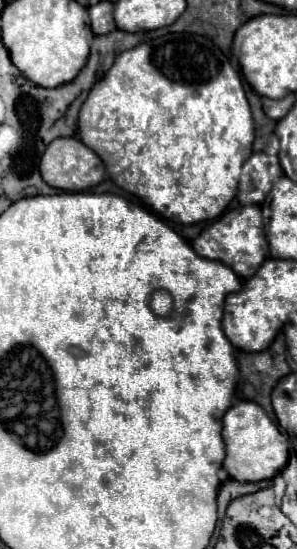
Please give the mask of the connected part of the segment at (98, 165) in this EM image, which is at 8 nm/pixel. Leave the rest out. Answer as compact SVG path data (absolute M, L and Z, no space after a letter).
M61 137L61 139L51 141L41 157L39 169L47 185L63 189L63 191L87 191L99 185L105 177L105 165L101 157L93 149L83 145L79 137Z

